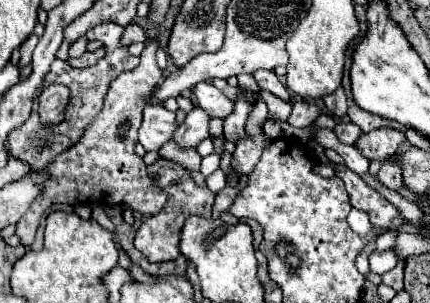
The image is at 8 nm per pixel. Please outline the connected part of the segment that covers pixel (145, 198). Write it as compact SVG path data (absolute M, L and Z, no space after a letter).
M152 35L144 41L144 51L140 53L140 65L134 71L126 71L118 75L108 89L104 99L104 107L100 115L86 127L86 135L82 139L56 155L50 167L42 167L38 175L48 175L46 183L42 183L42 191L38 199L30 205L30 211L16 223L16 235L24 247L30 247L34 241L34 231L38 227L40 215L54 203L70 203L78 205L78 201L98 201L102 205L120 205L126 203L134 211L142 215L154 215L168 201L166 193L160 191L146 173L144 161L134 153L134 145L138 143L138 127L142 121L142 109L146 107L146 99L162 81L162 71L156 65L154 53L158 49L158 35Z

